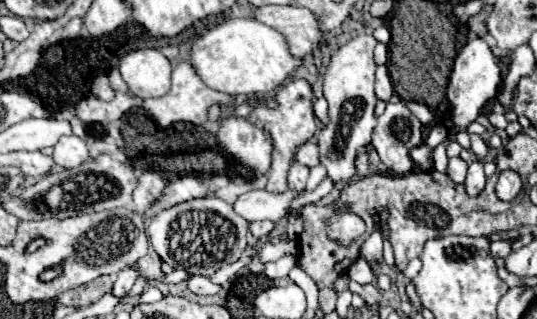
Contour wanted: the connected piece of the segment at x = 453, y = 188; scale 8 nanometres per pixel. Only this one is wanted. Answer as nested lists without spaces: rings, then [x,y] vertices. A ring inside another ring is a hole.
[[[436,170],[414,172],[414,174],[406,174],[406,176],[368,174],[364,178],[358,178],[350,186],[346,186],[340,192],[338,202],[348,204],[358,216],[364,218],[368,234],[372,234],[374,230],[380,230],[382,234],[388,236],[394,256],[396,256],[396,266],[400,270],[404,270],[412,258],[420,256],[420,252],[428,240],[450,234],[450,224],[454,218],[468,214],[472,210],[484,210],[484,212],[494,214],[494,212],[506,212],[508,208],[512,208],[512,202],[502,202],[494,192],[498,174],[500,172],[496,172],[492,178],[488,178],[486,188],[478,194],[478,198],[470,198],[464,190],[464,184],[450,182],[450,178],[446,178],[446,174],[440,174]],[[438,208],[450,218],[438,218]],[[384,210],[388,210],[386,222],[382,222],[382,218],[380,218]]]

